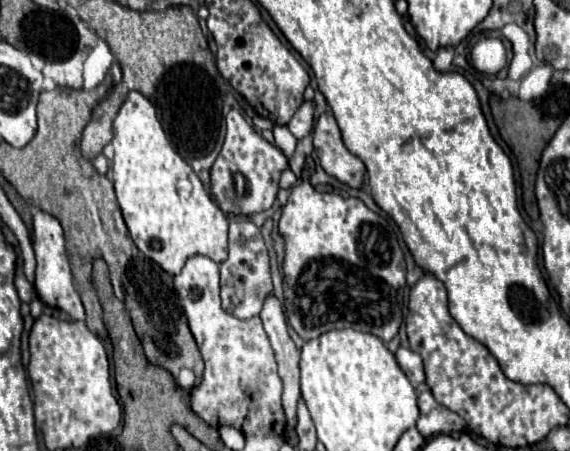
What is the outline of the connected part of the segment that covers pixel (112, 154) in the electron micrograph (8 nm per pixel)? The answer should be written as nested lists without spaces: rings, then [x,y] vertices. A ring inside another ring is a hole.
[[[129,92],[129,96],[127,96],[127,100],[123,102],[123,106],[121,106],[121,110],[119,110],[119,114],[117,114],[117,118],[115,118],[115,122],[113,122],[113,140],[104,148],[103,156],[109,160],[109,170],[107,170],[107,174],[100,174],[107,176],[113,182],[115,194],[117,197],[117,202],[119,202],[119,208],[121,208],[121,212],[123,212],[123,218],[125,224],[127,224],[127,228],[129,228],[129,234],[131,234],[131,238],[133,238],[133,242],[137,244],[137,248],[147,256],[147,258],[151,258],[153,262],[157,262],[167,274],[171,274],[171,276],[175,276],[175,274],[179,274],[181,272],[181,268],[183,268],[183,264],[191,258],[191,256],[207,256],[207,258],[211,258],[211,260],[215,260],[217,264],[221,264],[223,260],[227,260],[228,257],[228,219],[221,210],[219,210],[219,206],[209,198],[209,194],[207,194],[207,190],[203,188],[203,184],[201,184],[201,180],[199,180],[199,176],[191,170],[191,166],[188,162],[177,152],[177,148],[173,146],[173,142],[171,140],[167,140],[167,136],[165,136],[165,132],[163,132],[163,128],[161,128],[161,124],[159,124],[159,120],[157,120],[157,116],[155,116],[155,108],[153,108],[153,104],[143,96],[143,94],[139,94],[139,92]]]

